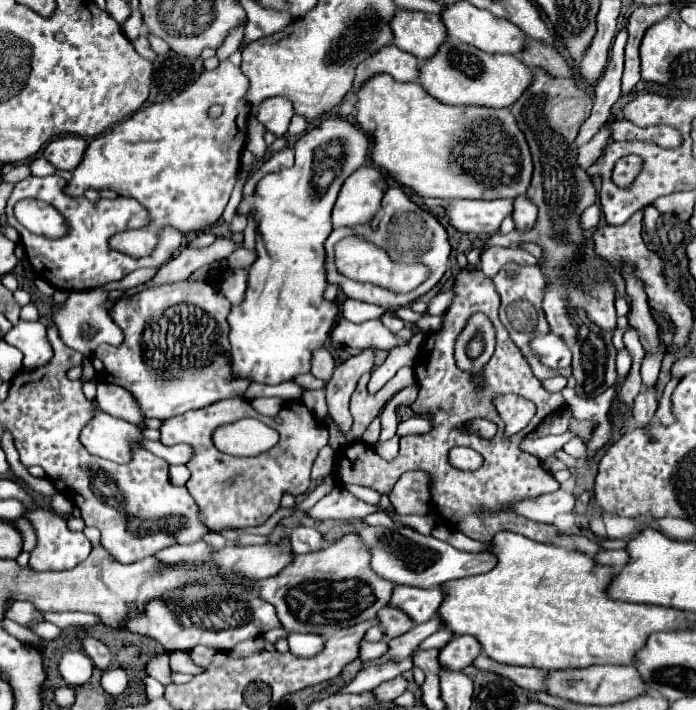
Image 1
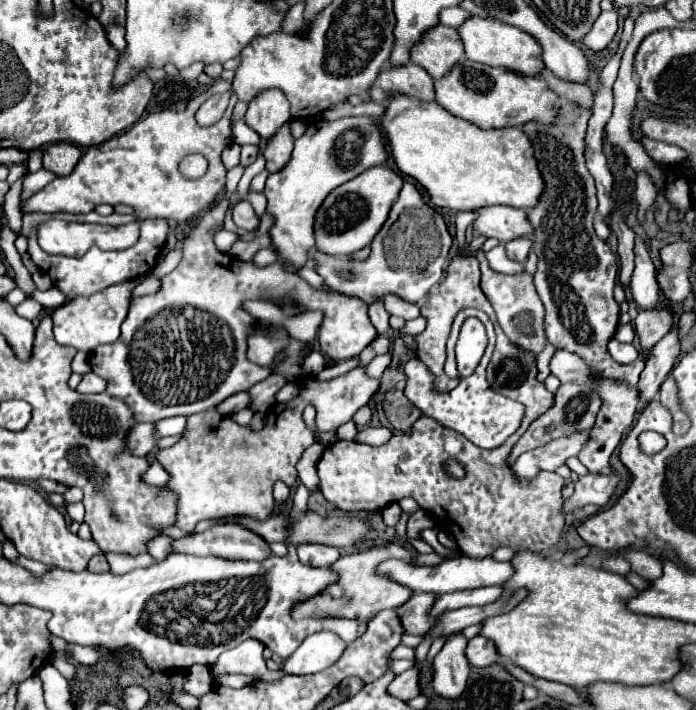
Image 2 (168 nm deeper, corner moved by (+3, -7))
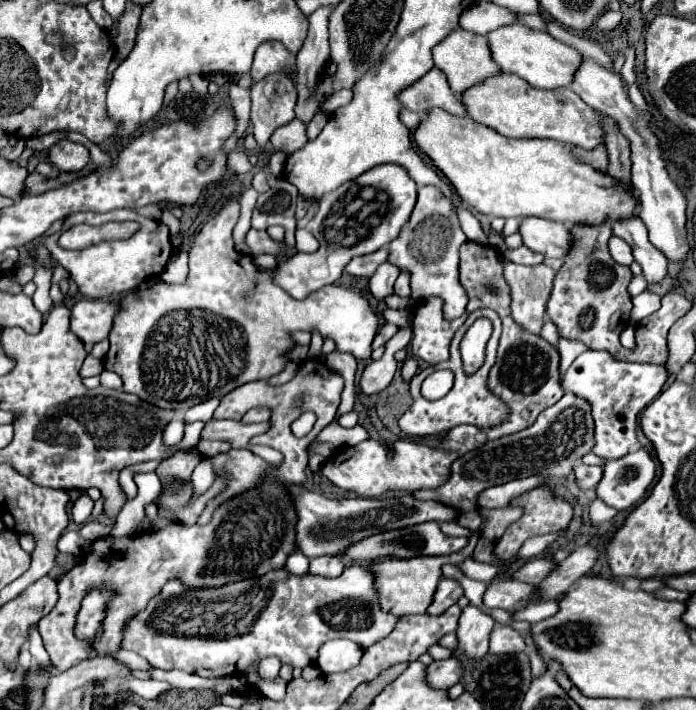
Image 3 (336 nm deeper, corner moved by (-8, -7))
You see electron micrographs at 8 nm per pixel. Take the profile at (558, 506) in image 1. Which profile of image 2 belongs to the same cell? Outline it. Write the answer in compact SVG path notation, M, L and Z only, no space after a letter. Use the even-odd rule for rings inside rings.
M588 473L580 477L580 481L575 484L574 495L564 503L564 511L568 511L568 507L574 509L574 507L584 507L588 503L594 503L600 507L606 505L616 493L620 481L622 477L616 473L606 473L606 475Z

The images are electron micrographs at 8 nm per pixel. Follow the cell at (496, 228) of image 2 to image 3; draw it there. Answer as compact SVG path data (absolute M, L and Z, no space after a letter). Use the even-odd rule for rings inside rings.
M523 217L521 225L519 225L519 235L523 237L523 245L529 247L531 251L537 251L545 257L565 257L569 245L571 245L571 233L567 229L567 223L555 223L555 221L547 221L541 217Z

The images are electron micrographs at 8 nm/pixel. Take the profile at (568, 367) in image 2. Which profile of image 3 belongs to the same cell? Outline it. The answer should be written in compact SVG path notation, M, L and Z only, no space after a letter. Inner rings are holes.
M607 351L581 353L565 373L563 389L587 399L593 407L595 419L595 447L593 453L605 461L621 459L639 447L637 427L641 411L661 393L667 381L667 369L663 365L647 363L623 363L613 359Z

